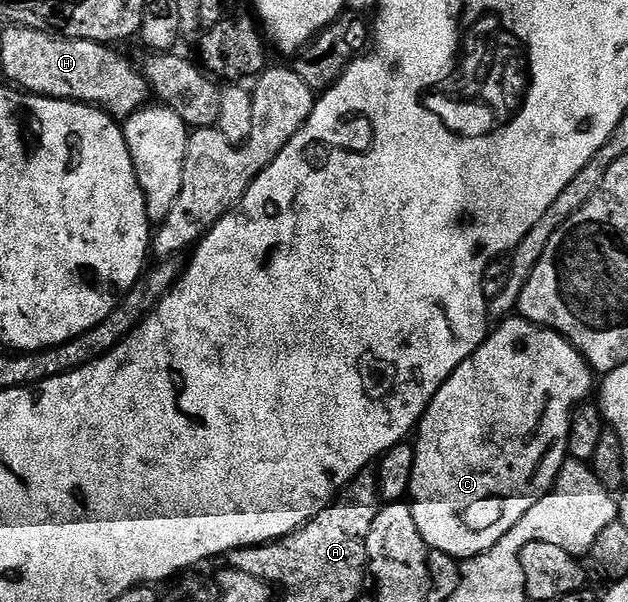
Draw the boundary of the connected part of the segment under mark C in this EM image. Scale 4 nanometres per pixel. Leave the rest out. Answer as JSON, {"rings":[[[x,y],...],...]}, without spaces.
{"rings":[[[522,316],[504,318],[496,326],[441,384],[413,434],[415,459],[409,491],[413,520],[428,551],[445,552],[460,560],[493,548],[537,500],[550,492],[568,457],[571,414],[593,394],[591,367],[556,330],[546,330]]]}

